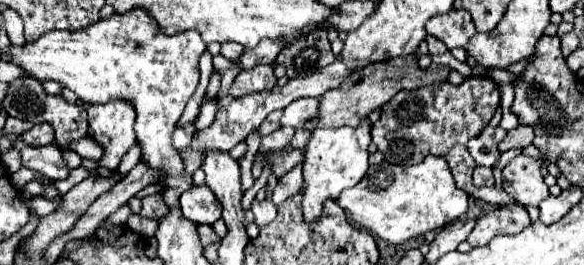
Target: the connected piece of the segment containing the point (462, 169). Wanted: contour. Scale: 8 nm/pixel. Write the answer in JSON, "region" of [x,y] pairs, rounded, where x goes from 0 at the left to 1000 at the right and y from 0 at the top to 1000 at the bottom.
{"region":[[[801,291],[791,321],[774,321],[767,306],[726,321],[709,343],[682,343],[658,404],[651,449],[637,472],[637,532],[647,570],[658,577],[664,615],[678,623],[709,623],[723,615],[729,585],[764,592],[781,698],[795,713],[805,743],[829,751],[846,774],[880,766],[863,713],[849,721],[822,721],[822,706],[808,698],[808,645],[815,630],[805,592],[798,540],[815,517],[842,449],[849,404],[856,396],[856,336],[842,291]]]}

